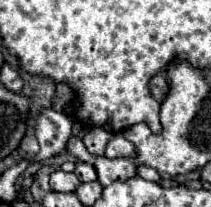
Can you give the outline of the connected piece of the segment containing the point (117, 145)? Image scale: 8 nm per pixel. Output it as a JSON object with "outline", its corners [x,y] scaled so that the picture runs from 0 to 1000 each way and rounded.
{"outline":[[[573,643],[536,652],[498,710],[498,749],[507,758],[592,758],[592,749],[621,749],[630,739],[630,691],[611,691]]]}

